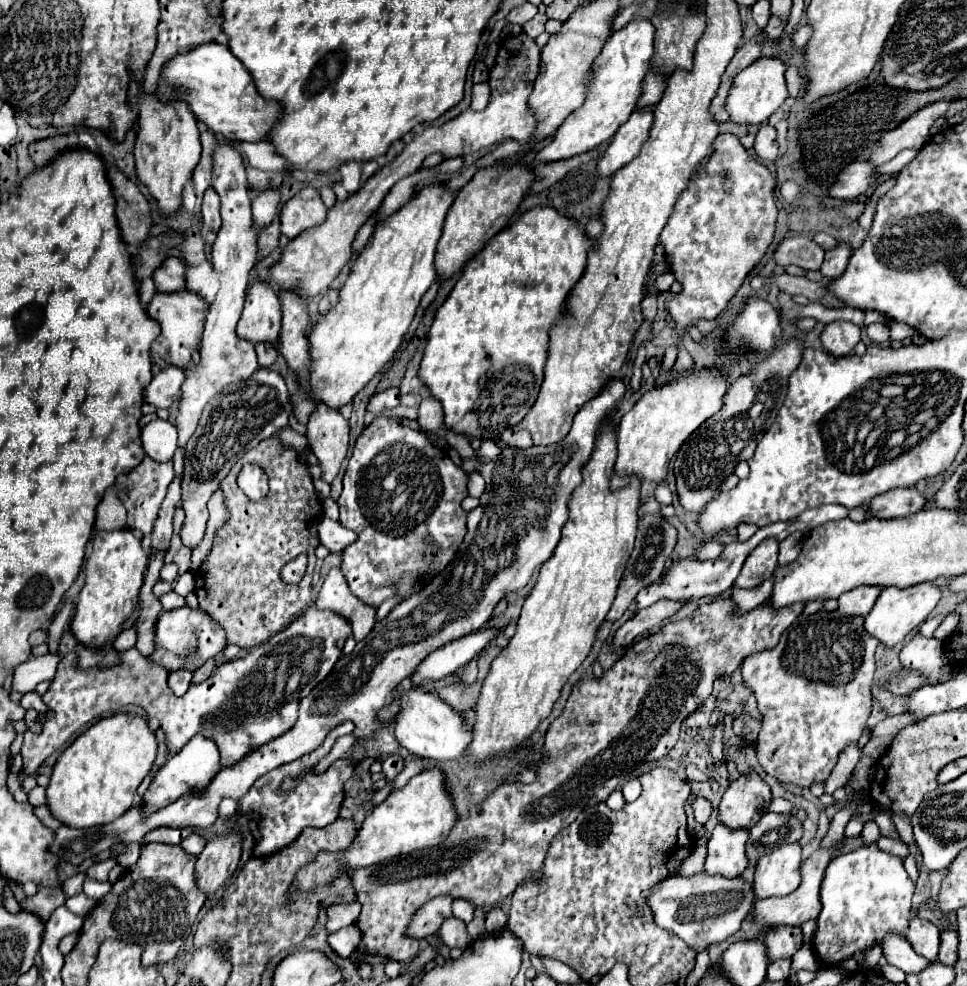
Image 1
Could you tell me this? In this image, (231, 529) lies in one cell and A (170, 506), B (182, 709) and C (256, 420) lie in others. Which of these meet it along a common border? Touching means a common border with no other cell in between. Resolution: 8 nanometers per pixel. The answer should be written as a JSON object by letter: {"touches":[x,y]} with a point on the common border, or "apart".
{"A":"apart","B":{"touches":[270,638]},"C":{"touches":[247,451]}}

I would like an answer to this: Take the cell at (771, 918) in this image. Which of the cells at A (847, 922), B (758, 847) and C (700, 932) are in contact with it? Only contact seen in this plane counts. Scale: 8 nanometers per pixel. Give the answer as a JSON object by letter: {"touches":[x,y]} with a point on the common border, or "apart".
{"A":{"touches":[820,888]},"B":"apart","C":{"touches":[751,907]}}

